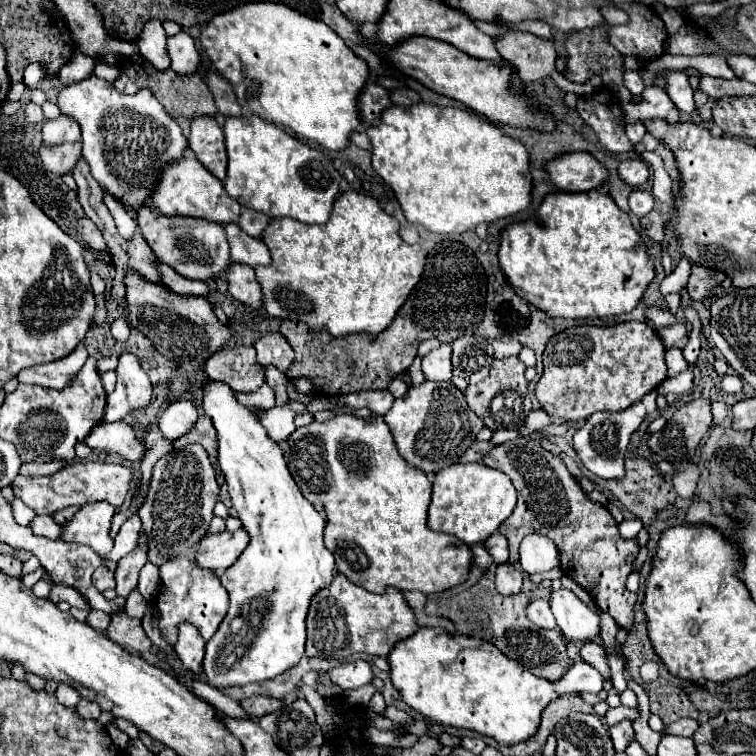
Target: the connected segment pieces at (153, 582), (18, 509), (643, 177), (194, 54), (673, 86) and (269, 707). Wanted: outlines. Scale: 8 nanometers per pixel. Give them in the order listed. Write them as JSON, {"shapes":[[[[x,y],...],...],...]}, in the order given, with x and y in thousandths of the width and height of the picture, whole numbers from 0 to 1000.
{"shapes":[[[[194,743],[184,759],[183,780],[190,794],[198,799],[204,794],[204,788],[212,780],[212,759],[209,759],[209,749]]],[[[19,656],[19,661],[16,661],[16,675],[19,675],[19,688],[24,690],[24,693],[29,693],[29,696],[37,696],[40,690],[42,690],[42,685],[48,683],[40,672],[34,672],[29,664],[26,664],[26,659],[21,659]]],[[[833,209],[833,212],[820,214],[820,220],[817,220],[817,233],[820,233],[820,238],[823,238],[825,243],[844,249],[844,246],[852,246],[852,243],[857,241],[860,225],[857,225],[857,220],[854,220],[852,212],[847,212],[847,209]]],[[[235,42],[233,48],[222,50],[222,69],[228,77],[228,93],[235,98],[254,98],[265,85],[265,71],[254,48],[246,42]]],[[[878,93],[876,101],[881,106],[878,119],[884,122],[884,127],[894,138],[894,143],[899,148],[915,151],[921,146],[921,140],[918,140],[918,130],[915,130],[918,119],[913,116],[910,98],[905,93]]],[[[336,921],[336,923],[320,926],[317,934],[328,947],[344,950],[349,944],[357,944],[357,942],[368,939],[373,934],[373,926],[365,926],[365,923],[357,923],[357,921]]]]}

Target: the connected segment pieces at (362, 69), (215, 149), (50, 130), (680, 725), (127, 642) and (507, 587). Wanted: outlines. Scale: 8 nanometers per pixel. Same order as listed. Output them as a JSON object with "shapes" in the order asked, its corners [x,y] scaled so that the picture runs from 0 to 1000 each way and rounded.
{"shapes":[[[[331,3],[325,8],[315,8],[310,13],[302,13],[302,16],[294,16],[288,21],[283,21],[265,42],[265,50],[262,50],[262,61],[267,66],[267,71],[272,71],[272,77],[286,87],[286,93],[307,111],[310,122],[312,122],[312,130],[315,130],[315,138],[328,148],[333,151],[341,151],[344,156],[365,164],[365,167],[378,167],[384,169],[386,175],[402,180],[405,185],[410,188],[418,188],[418,190],[426,190],[437,198],[455,198],[460,193],[460,185],[463,185],[463,177],[479,167],[476,161],[476,153],[474,153],[474,127],[484,111],[484,103],[487,103],[487,90],[484,90],[484,82],[474,74],[468,74],[468,69],[455,58],[455,53],[439,40],[434,37],[429,29],[423,26],[415,26],[384,8],[373,8],[373,5],[365,5],[365,3]]],[[[262,153],[254,159],[249,193],[257,198],[259,209],[270,217],[275,228],[280,228],[288,238],[299,235],[302,209],[296,193],[296,175],[283,156]]],[[[79,151],[74,159],[61,159],[56,169],[56,183],[61,190],[77,188],[103,188],[106,185],[106,167],[98,156]]],[[[913,950],[897,952],[897,955],[892,955],[892,958],[878,963],[881,971],[897,971],[897,974],[915,974],[921,966],[923,966],[923,955],[913,952]]],[[[164,807],[148,815],[148,823],[143,828],[143,844],[177,865],[190,865],[201,857],[198,844],[188,833],[188,823],[183,817],[172,817]]],[[[677,746],[656,749],[656,780],[667,788],[685,786],[690,780],[690,757]]]]}

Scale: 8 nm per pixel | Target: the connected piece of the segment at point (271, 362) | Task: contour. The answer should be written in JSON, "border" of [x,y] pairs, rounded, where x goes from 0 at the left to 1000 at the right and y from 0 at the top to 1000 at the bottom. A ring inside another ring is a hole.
{"border":[[[354,439],[339,452],[339,476],[347,487],[365,484],[370,492],[378,492],[389,479],[389,463],[370,439]]]}

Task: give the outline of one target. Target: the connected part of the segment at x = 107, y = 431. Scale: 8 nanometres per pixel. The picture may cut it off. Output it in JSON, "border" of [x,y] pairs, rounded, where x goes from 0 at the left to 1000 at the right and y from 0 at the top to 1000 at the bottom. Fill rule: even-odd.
{"border":[[[164,558],[132,561],[130,569],[122,569],[122,574],[111,579],[111,585],[122,598],[156,598],[164,608],[177,614],[193,601],[193,587],[180,579],[175,566]]]}

